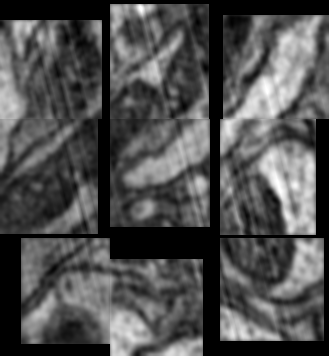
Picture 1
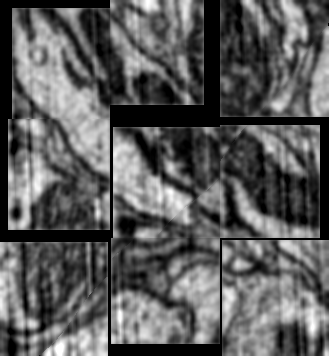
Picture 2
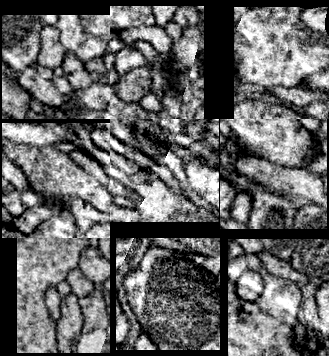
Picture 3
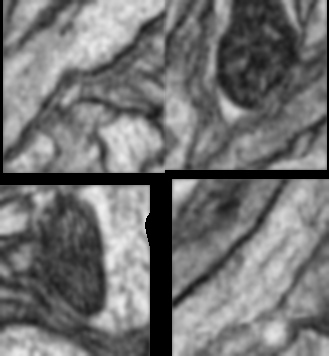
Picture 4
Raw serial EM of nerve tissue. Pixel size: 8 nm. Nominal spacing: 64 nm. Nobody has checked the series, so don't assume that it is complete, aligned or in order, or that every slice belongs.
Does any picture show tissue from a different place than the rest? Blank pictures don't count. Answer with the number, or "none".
3

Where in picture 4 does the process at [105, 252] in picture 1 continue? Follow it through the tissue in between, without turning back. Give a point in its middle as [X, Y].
[121, 96]

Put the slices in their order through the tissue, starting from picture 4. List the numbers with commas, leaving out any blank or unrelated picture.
4, 2, 1

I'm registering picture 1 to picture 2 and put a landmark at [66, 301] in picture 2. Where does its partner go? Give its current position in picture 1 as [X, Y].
[242, 271]

